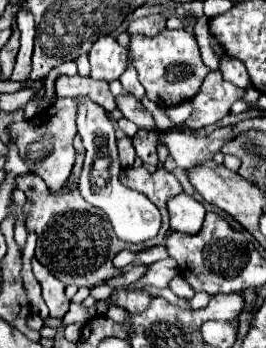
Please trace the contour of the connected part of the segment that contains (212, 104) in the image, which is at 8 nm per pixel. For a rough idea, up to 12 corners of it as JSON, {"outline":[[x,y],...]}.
{"outline":[[209,71],[201,91],[191,101],[187,129],[217,123],[245,89],[223,81]]}

